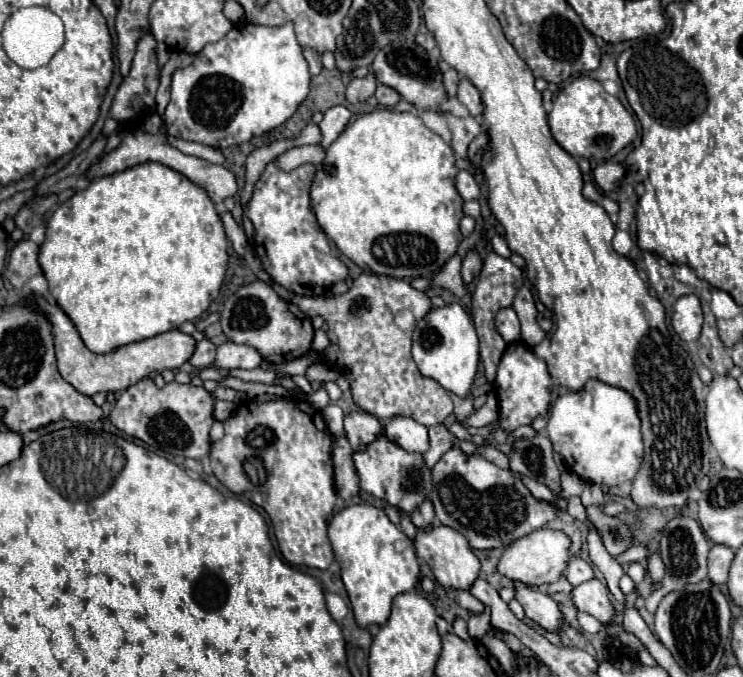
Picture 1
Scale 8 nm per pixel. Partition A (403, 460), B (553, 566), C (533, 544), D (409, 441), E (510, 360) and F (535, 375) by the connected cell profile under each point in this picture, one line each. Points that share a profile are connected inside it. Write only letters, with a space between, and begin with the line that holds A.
A
B C
D
E F

